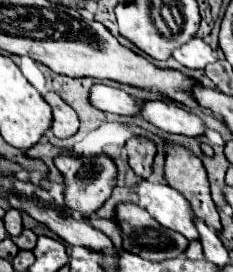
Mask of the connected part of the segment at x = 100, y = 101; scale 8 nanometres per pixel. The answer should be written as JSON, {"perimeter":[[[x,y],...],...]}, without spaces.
{"perimeter":[[[96,84],[92,86],[90,100],[98,110],[112,112],[112,114],[124,114],[124,116],[138,116],[140,114],[140,102],[128,96],[124,90],[106,86],[106,84]]]}

